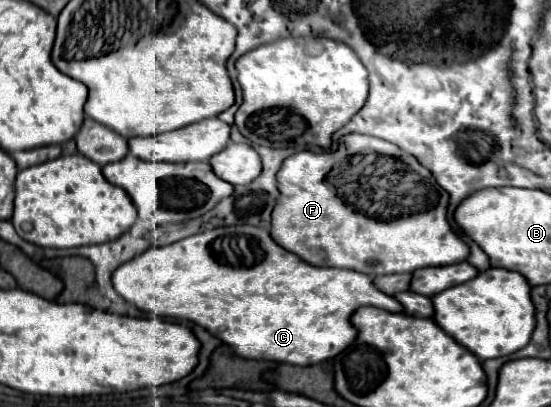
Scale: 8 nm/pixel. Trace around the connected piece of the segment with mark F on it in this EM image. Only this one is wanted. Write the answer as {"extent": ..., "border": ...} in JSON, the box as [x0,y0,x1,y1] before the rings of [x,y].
{"extent":[271,135,469,275],"border":[[[345,135],[341,137],[341,145],[337,151],[329,153],[313,153],[313,151],[299,151],[283,161],[283,167],[279,169],[277,175],[279,183],[279,203],[275,203],[275,211],[271,213],[271,237],[275,243],[279,243],[283,249],[295,253],[303,261],[319,267],[337,267],[337,269],[353,269],[359,273],[367,275],[387,275],[387,273],[413,273],[415,269],[421,267],[437,267],[437,265],[451,265],[451,263],[461,263],[469,255],[469,247],[455,235],[451,225],[447,223],[447,201],[449,195],[435,183],[433,175],[429,169],[425,169],[413,155],[403,153],[397,145],[391,145],[383,139],[377,137],[367,137],[367,135]]]}

